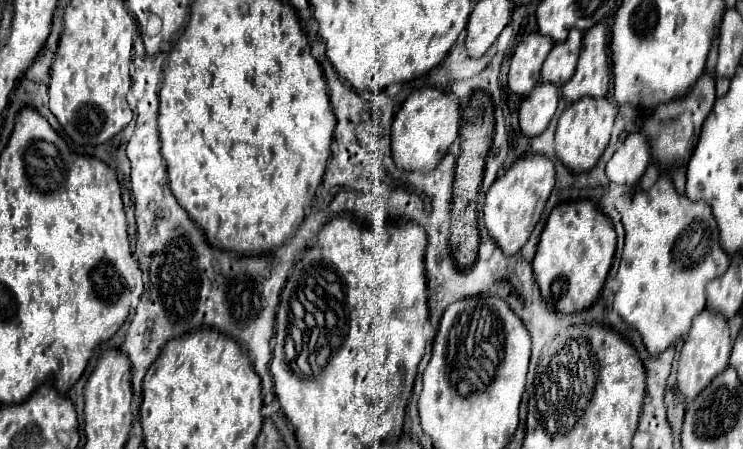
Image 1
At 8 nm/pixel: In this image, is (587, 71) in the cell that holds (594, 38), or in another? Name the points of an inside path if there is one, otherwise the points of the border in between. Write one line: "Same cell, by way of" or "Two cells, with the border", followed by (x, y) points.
Same cell, by way of (588, 59)

